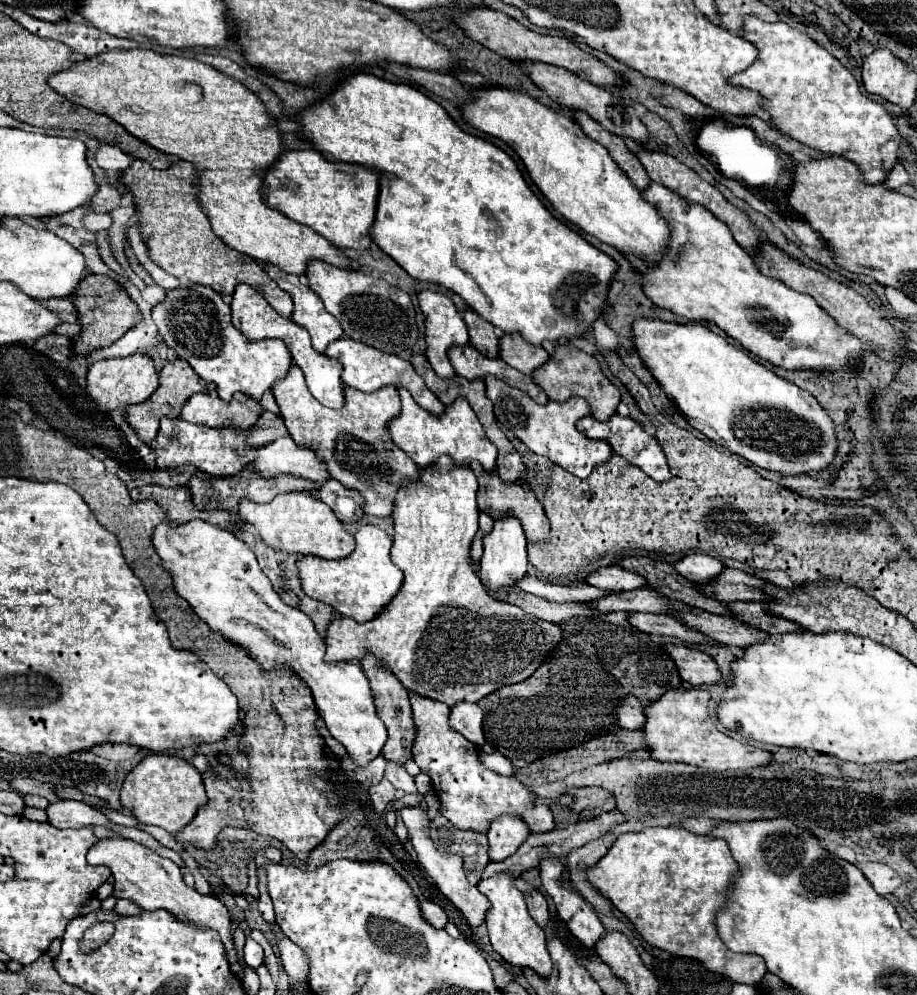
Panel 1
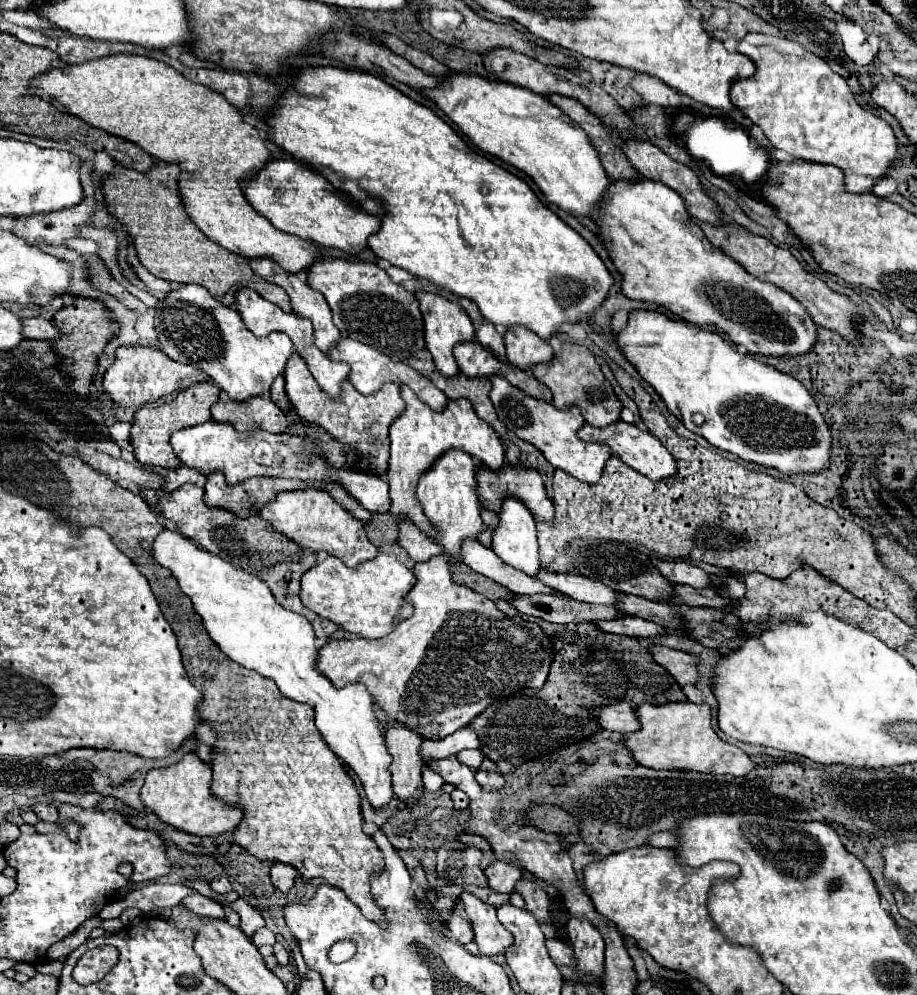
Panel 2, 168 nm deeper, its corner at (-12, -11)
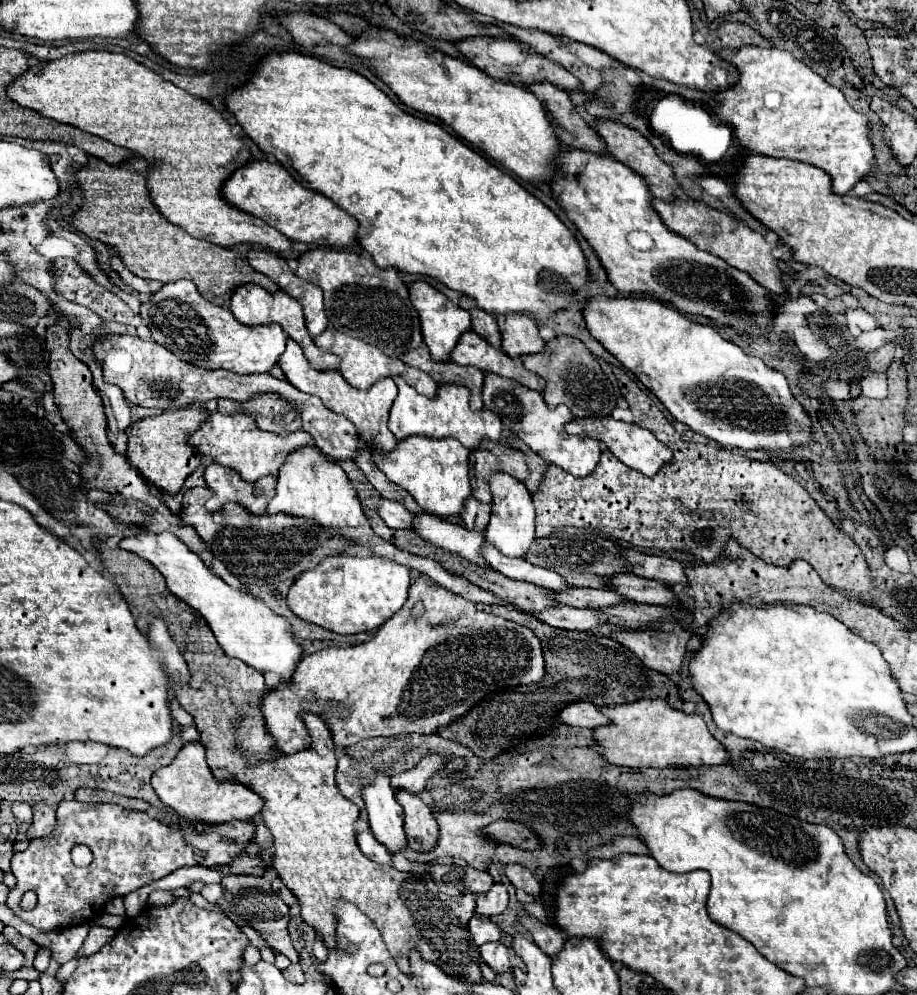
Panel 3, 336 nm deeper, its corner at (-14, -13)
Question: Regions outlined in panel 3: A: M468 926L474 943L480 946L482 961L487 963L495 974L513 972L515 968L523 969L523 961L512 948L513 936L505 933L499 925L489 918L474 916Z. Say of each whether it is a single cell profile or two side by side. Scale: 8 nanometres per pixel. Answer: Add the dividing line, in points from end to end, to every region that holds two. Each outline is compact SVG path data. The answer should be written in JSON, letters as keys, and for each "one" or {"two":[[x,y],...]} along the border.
{"A":{"two":[[480,946],[485,941],[501,939],[511,948]]}}

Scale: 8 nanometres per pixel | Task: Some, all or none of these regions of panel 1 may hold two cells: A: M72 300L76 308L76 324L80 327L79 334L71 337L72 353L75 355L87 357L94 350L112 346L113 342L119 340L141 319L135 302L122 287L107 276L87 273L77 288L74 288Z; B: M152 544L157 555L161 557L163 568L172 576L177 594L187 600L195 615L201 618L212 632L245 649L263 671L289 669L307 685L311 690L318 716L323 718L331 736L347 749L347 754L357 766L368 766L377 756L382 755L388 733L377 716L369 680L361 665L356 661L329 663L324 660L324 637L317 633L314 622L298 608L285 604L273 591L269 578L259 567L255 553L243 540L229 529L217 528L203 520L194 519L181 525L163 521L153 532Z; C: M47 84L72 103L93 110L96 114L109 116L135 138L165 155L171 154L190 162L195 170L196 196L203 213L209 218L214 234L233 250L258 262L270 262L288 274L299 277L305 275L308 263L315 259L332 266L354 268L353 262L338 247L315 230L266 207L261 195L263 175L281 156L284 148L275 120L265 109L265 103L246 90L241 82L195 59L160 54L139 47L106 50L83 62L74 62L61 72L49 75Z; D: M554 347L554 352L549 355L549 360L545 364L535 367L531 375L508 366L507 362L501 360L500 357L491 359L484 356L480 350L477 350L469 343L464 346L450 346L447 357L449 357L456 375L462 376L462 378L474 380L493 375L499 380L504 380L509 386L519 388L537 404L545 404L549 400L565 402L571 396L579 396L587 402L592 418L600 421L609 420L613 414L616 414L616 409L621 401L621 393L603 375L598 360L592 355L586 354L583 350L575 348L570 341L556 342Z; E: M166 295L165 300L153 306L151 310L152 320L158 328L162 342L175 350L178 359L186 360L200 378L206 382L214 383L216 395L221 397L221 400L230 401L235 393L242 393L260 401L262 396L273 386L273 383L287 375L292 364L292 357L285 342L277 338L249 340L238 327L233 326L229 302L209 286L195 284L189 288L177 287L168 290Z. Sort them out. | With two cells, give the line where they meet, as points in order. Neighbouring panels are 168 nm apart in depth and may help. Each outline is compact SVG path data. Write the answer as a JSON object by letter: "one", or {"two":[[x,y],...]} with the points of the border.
{"A":"one","B":"one","C":"one","D":{"two":[[531,375],[530,377],[549,399]]},"E":"one"}

